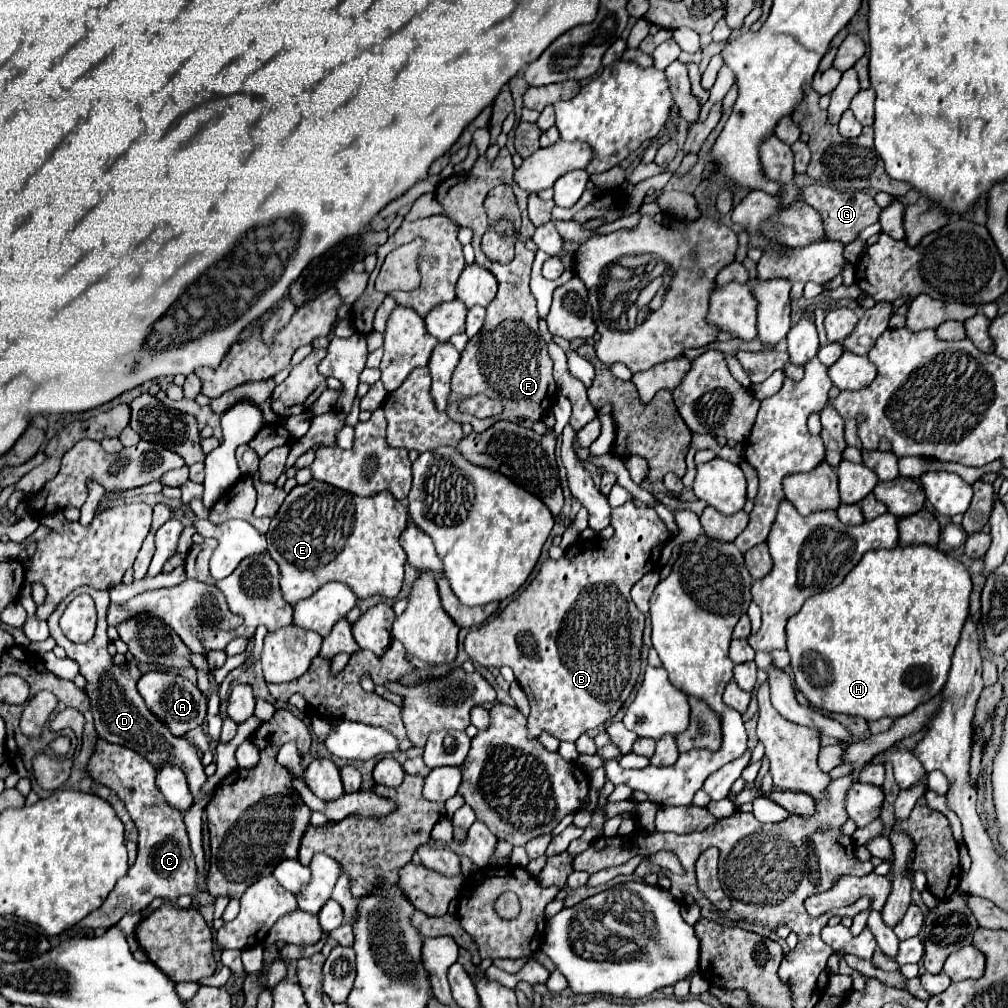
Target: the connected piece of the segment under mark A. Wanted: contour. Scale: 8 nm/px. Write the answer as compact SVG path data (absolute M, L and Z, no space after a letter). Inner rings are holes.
M150 671L140 677L138 693L144 697L148 709L152 709L152 713L168 725L168 729L174 737L186 735L194 727L202 725L206 719L206 705L208 705L206 695L194 683L184 679L182 675L168 673L168 671Z

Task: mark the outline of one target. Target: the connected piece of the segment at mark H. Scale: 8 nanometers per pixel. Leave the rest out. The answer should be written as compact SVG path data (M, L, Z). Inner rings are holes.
M914 545L914 547L904 547L904 549L896 547L892 551L886 551L886 549L868 551L862 557L862 561L848 573L848 577L838 587L834 587L832 591L824 591L820 595L814 595L814 597L806 599L800 613L796 613L794 617L788 619L788 625L786 625L788 653L792 657L792 671L794 671L796 687L818 709L826 709L830 713L858 715L858 717L864 717L866 721L874 721L874 719L880 719L880 717L902 717L910 711L914 711L924 701L930 701L932 697L936 697L948 681L948 671L950 671L950 665L952 665L952 653L954 653L954 647L960 639L962 625L968 617L970 591L972 591L972 583L970 583L970 575L966 571L966 567L958 559L938 551L936 547Z

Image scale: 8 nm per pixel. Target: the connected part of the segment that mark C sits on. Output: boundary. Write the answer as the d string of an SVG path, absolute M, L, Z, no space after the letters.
M98 739L96 749L86 765L86 773L92 781L112 789L124 801L130 817L138 827L138 859L128 869L128 873L116 883L110 893L110 899L106 899L100 909L96 909L86 921L82 921L80 927L108 929L116 925L126 913L144 911L154 901L154 897L162 897L170 903L176 903L178 895L186 893L197 900L199 905L212 905L216 898L199 889L196 884L196 865L188 843L184 813L170 807L160 789L154 785L154 765L140 757L140 753L124 745L112 745L104 739Z

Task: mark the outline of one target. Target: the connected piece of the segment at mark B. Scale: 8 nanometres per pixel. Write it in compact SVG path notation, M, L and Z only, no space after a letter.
M632 501L612 509L610 525L616 531L612 539L578 539L576 547L566 549L558 561L544 561L530 585L496 619L466 635L464 649L472 661L484 667L508 665L530 695L528 737L534 741L546 731L560 741L574 743L582 733L612 719L636 685L644 615L630 599L630 589L656 567L668 531L654 509L636 507Z

